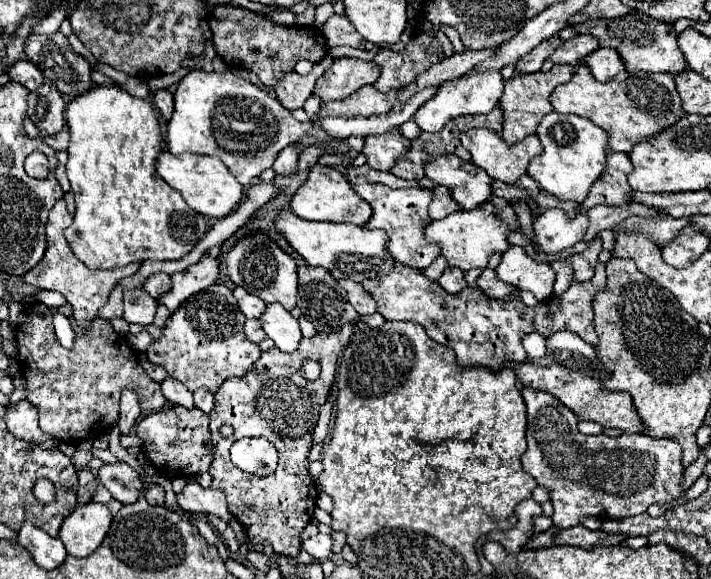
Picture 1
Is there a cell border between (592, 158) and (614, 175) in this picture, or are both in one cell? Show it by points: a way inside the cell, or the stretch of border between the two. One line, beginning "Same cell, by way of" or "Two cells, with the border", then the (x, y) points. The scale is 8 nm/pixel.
Two cells, with the border (579, 206), (588, 198), (590, 189), (606, 170), (607, 150), (609, 148)

